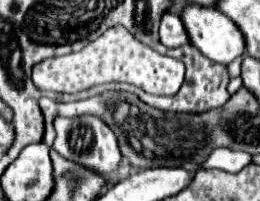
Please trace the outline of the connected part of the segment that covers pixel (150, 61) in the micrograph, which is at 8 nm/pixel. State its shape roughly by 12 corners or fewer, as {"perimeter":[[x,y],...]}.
{"perimeter":[[116,25],[32,71],[42,91],[174,95],[184,63]]}

